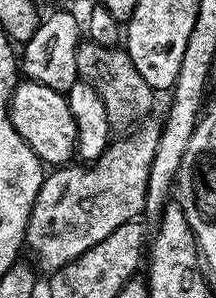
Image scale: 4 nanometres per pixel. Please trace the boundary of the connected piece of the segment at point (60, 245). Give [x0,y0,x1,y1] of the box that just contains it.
[26,118,161,270]

